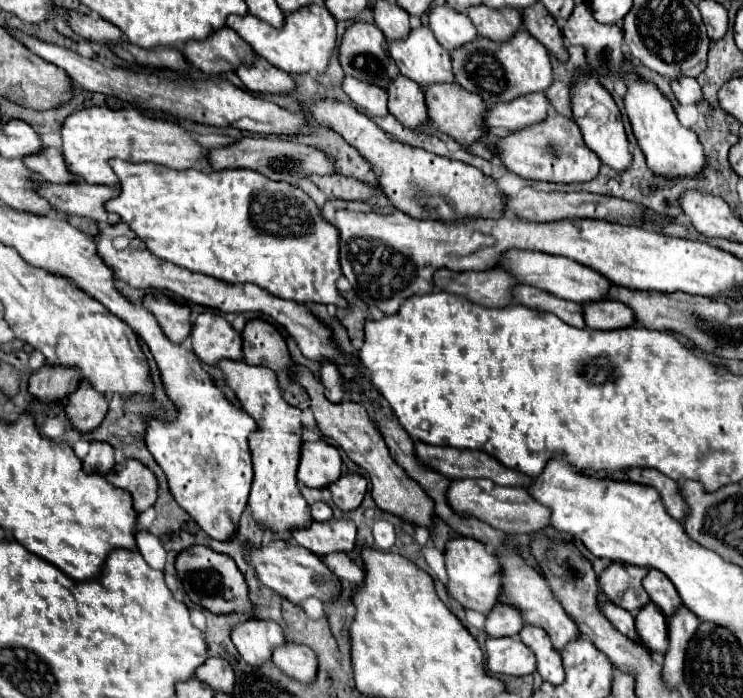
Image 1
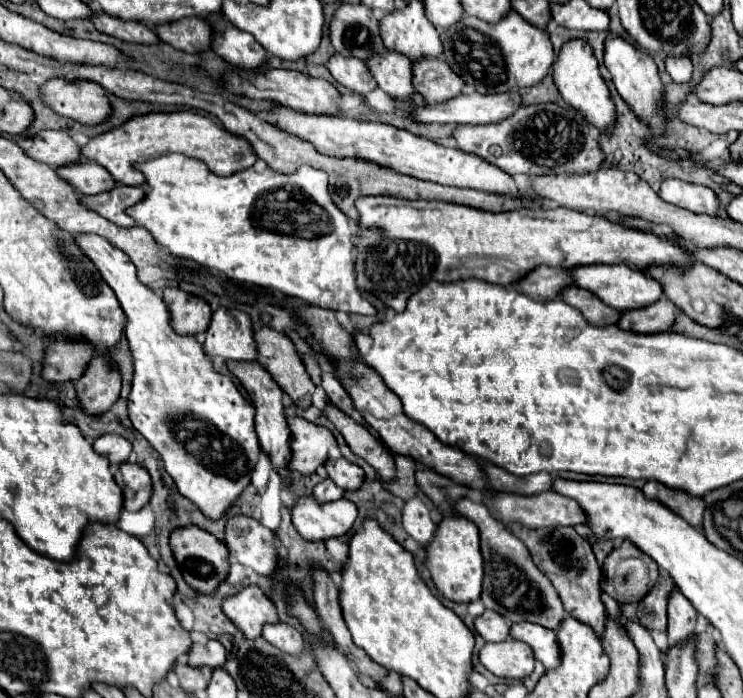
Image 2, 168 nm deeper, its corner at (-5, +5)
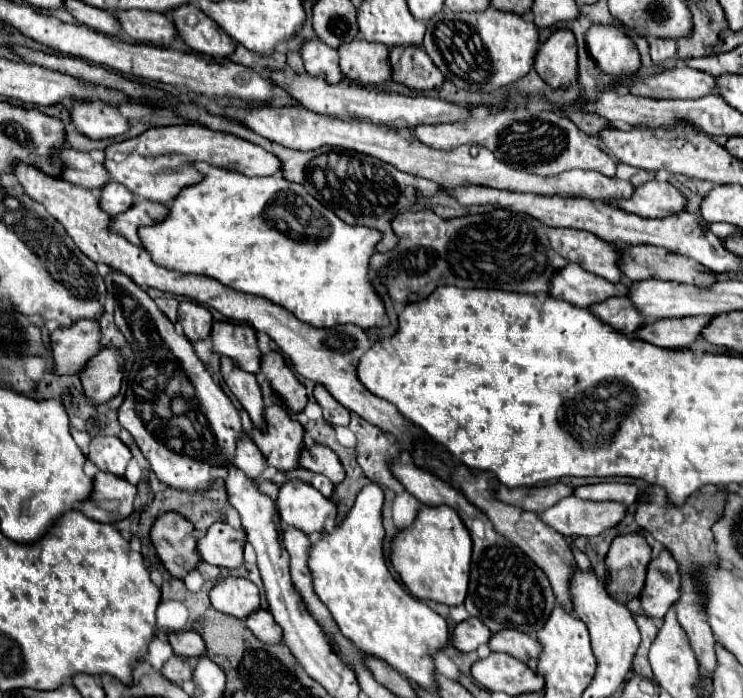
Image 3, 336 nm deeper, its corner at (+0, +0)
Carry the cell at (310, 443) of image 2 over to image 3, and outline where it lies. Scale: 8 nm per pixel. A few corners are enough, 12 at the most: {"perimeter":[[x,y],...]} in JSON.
{"perimeter":[[280,405],[264,409],[252,439],[266,463],[296,469],[306,447],[302,425]]}

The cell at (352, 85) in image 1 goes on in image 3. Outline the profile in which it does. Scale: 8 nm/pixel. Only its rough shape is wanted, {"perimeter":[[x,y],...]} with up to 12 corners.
{"perimeter":[[318,37],[300,47],[304,67],[330,83],[344,79],[338,51]]}

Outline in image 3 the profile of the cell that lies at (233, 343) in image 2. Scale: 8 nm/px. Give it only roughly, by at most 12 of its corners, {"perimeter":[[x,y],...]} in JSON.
{"perimeter":[[218,321],[212,343],[240,369],[260,373],[254,327]]}

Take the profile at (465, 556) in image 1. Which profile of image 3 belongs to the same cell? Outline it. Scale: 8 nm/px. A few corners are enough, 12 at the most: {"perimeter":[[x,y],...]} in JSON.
{"perimeter":[[422,505],[390,561],[418,599],[462,605],[472,539],[458,513]]}

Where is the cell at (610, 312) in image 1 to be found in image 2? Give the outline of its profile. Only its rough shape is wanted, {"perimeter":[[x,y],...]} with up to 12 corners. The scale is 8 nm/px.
{"perimeter":[[659,298],[645,308],[625,310],[617,326],[631,332],[665,332],[675,306]]}

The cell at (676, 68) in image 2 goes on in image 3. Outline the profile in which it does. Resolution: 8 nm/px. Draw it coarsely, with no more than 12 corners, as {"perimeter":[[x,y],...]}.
{"perimeter":[[648,39],[654,63],[676,57],[674,39]]}

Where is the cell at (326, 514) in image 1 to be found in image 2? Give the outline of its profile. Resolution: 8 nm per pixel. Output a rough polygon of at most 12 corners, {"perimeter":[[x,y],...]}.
{"perimeter":[[329,478],[313,488],[313,498],[321,504],[341,500],[343,492]]}

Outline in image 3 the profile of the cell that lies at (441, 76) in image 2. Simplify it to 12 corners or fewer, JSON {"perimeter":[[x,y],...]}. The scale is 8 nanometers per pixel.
{"perimeter":[[388,47],[394,81],[420,91],[444,83],[422,47]]}

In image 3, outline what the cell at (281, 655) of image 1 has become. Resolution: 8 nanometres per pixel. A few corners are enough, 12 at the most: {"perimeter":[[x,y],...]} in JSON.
{"perimeter":[[258,609],[246,617],[248,629],[264,643],[282,639],[272,613]]}

